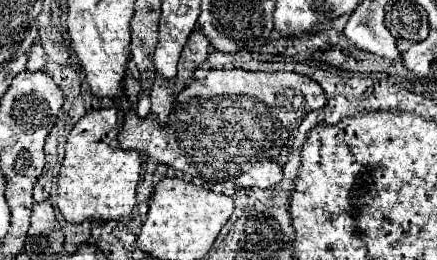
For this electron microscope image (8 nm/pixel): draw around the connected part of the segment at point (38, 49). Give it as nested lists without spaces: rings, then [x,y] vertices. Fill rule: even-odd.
[[[37,39],[37,41],[33,43],[33,47],[31,47],[31,51],[29,51],[27,69],[29,69],[29,71],[43,71],[43,67],[45,67],[45,61],[47,61],[47,55],[45,55],[45,51],[43,51],[43,45],[41,45],[41,41]]]

